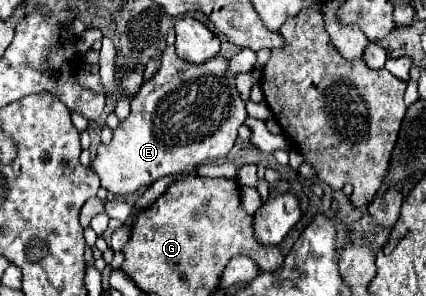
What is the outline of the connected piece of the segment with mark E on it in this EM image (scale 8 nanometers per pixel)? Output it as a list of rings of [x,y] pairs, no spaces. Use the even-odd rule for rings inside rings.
[[[166,47],[162,53],[160,71],[146,81],[138,95],[132,99],[132,111],[128,119],[124,119],[116,129],[114,137],[108,145],[98,145],[96,159],[92,161],[92,169],[102,181],[102,187],[114,195],[132,195],[142,187],[150,187],[154,181],[168,175],[182,175],[198,169],[202,163],[218,163],[228,157],[232,151],[238,127],[246,119],[246,107],[236,91],[236,75],[230,73],[228,61],[218,55],[200,65],[188,65],[178,59],[174,47]]]

